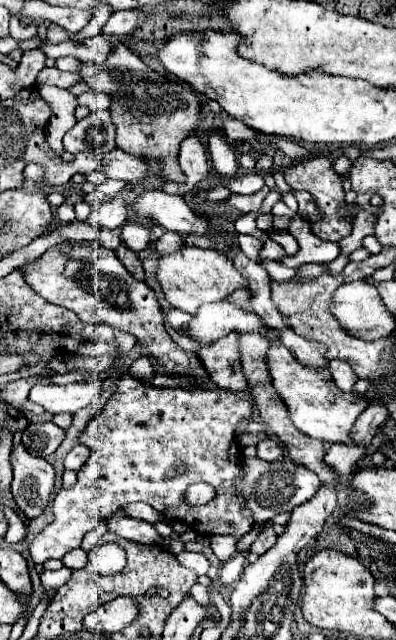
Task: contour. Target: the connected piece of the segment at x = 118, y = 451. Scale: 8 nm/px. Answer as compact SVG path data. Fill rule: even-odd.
M122 374L116 382L114 400L104 406L86 426L80 442L86 444L92 454L78 472L78 482L70 489L61 488L53 502L54 522L46 526L30 544L32 560L44 564L50 558L62 560L66 552L80 546L86 532L94 530L100 522L120 512L130 502L146 502L154 510L162 512L170 520L180 520L192 530L208 534L232 534L242 538L252 530L252 516L244 516L246 496L240 490L244 482L242 470L242 450L236 438L236 424L240 418L252 416L252 402L248 394L226 392L226 390L202 390L186 392L182 388L156 388L152 384L140 382L130 374ZM192 482L208 482L214 486L216 496L206 506L190 508L184 502L184 490Z

